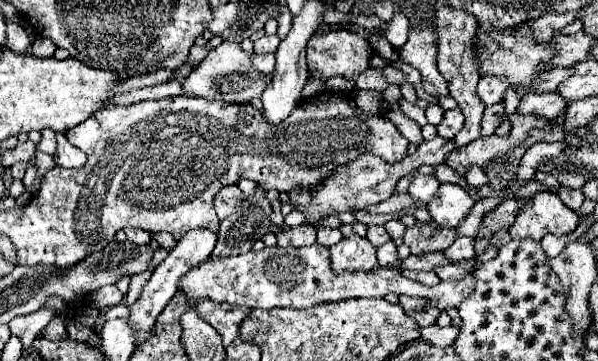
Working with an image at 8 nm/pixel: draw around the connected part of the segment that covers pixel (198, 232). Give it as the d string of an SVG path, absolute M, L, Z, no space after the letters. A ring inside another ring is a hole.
M203 227L191 229L191 231L187 231L187 233L183 235L183 239L179 239L177 247L167 255L167 259L165 259L163 263L159 263L159 267L153 271L151 279L147 281L141 299L131 307L129 319L131 319L131 325L137 329L137 341L135 341L135 345L143 343L143 341L151 335L157 315L165 309L165 305L167 305L167 303L171 301L171 297L177 293L177 283L179 283L179 279L181 279L187 271L191 271L193 267L197 267L199 263L207 261L207 259L211 257L211 251L213 251L215 243L217 243L217 233L215 233L215 231L203 229Z

